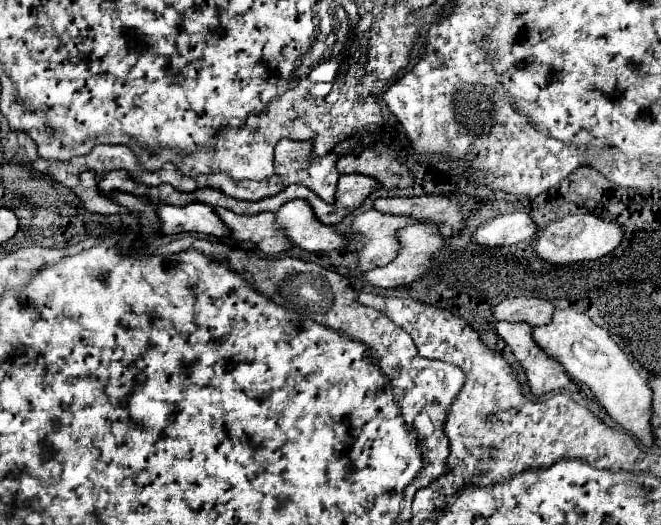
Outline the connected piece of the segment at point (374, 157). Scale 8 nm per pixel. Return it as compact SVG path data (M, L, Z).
M381 143L375 145L375 149L367 149L363 157L339 157L337 171L373 177L381 189L405 189L413 183L413 175L409 173L409 169L401 165L397 155Z

